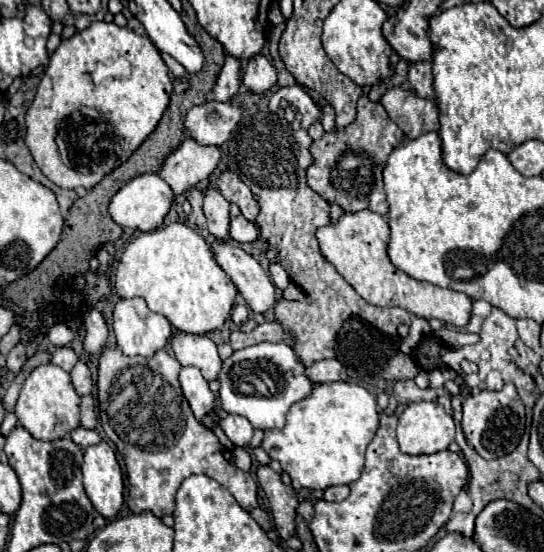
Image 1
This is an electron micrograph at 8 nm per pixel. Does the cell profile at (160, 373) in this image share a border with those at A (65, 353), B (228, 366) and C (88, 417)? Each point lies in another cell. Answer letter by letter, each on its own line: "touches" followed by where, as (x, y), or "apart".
A: apart
B: apart
C: touches (97, 418)

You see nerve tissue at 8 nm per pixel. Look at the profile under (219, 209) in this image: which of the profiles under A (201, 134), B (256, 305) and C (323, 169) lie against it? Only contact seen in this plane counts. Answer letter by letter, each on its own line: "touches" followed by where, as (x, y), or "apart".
A: apart
B: touches (222, 239)
C: apart

